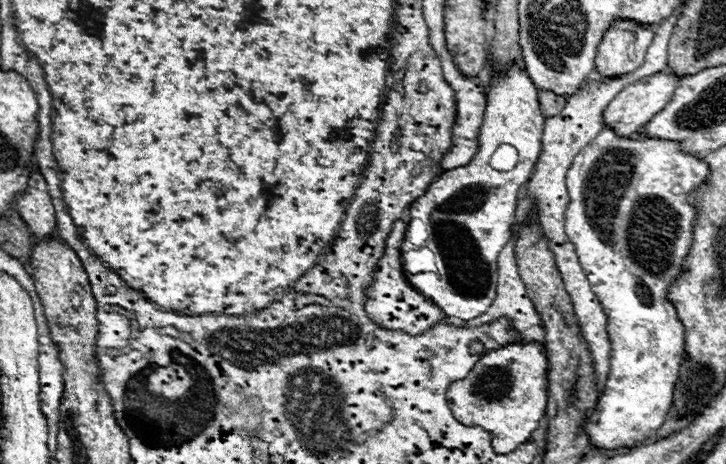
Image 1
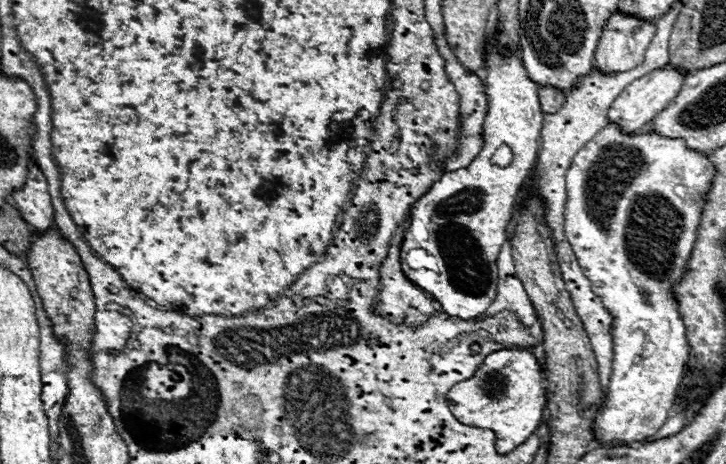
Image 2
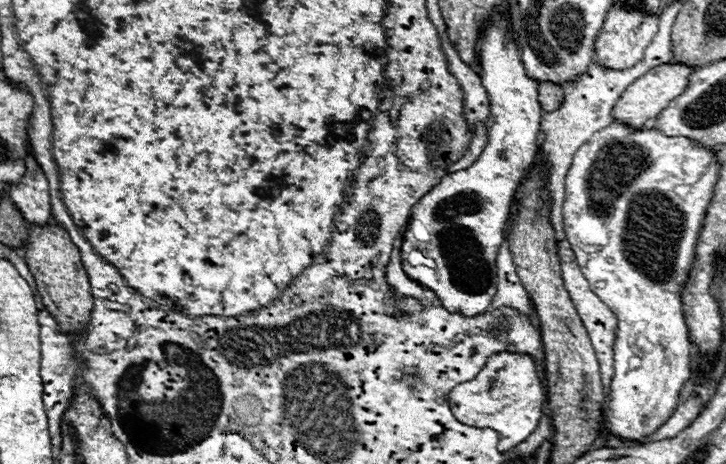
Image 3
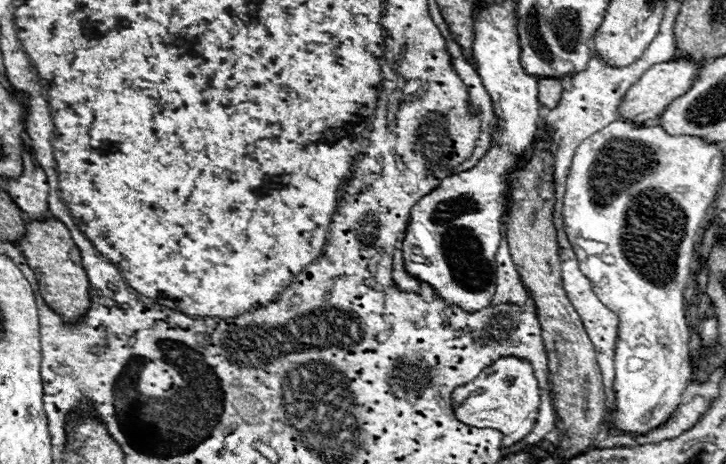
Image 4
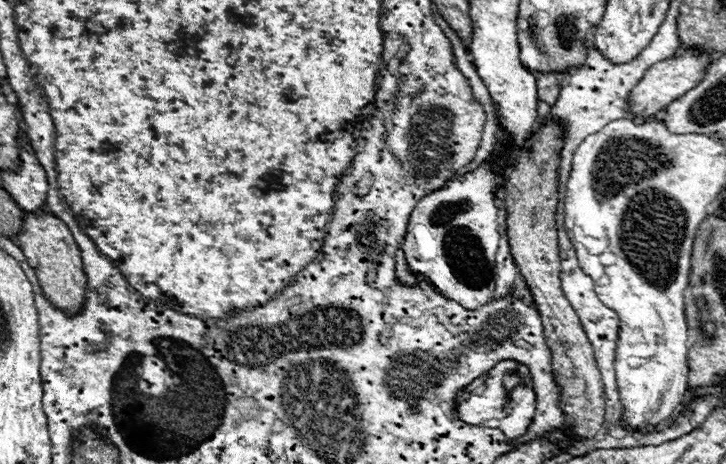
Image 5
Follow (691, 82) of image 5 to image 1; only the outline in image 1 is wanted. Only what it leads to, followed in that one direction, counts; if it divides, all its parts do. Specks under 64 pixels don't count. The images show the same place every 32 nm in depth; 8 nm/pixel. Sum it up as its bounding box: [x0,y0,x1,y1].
[604,72,680,138]

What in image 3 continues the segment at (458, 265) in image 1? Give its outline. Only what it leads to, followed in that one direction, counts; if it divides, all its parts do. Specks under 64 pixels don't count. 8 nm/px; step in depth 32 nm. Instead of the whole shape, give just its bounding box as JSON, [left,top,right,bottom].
[402,14,540,316]

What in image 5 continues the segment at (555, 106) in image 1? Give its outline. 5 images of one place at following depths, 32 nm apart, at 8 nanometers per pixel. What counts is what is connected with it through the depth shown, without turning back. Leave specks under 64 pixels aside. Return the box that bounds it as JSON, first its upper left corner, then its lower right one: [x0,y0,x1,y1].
[536,74,562,108]

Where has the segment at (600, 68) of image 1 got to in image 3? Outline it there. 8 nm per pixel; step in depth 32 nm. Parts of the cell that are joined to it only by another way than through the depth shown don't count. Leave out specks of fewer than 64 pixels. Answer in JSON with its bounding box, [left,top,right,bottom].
[596,2,658,70]

